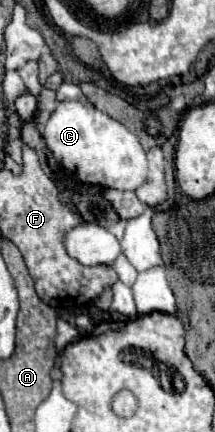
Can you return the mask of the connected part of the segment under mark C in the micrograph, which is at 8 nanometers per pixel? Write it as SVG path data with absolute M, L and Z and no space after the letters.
M77 100L57 104L45 128L45 144L61 164L75 164L75 176L83 184L135 190L147 178L147 156L139 138L121 122L99 110L89 110Z

